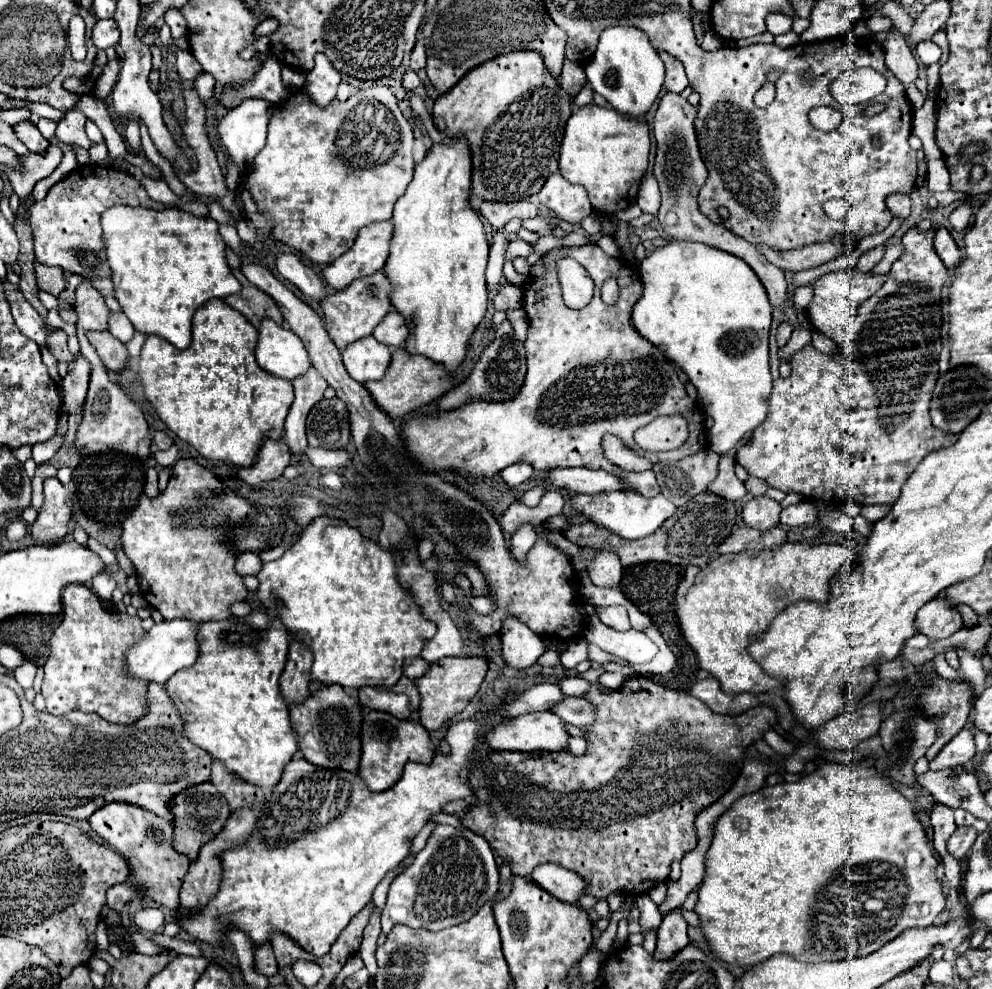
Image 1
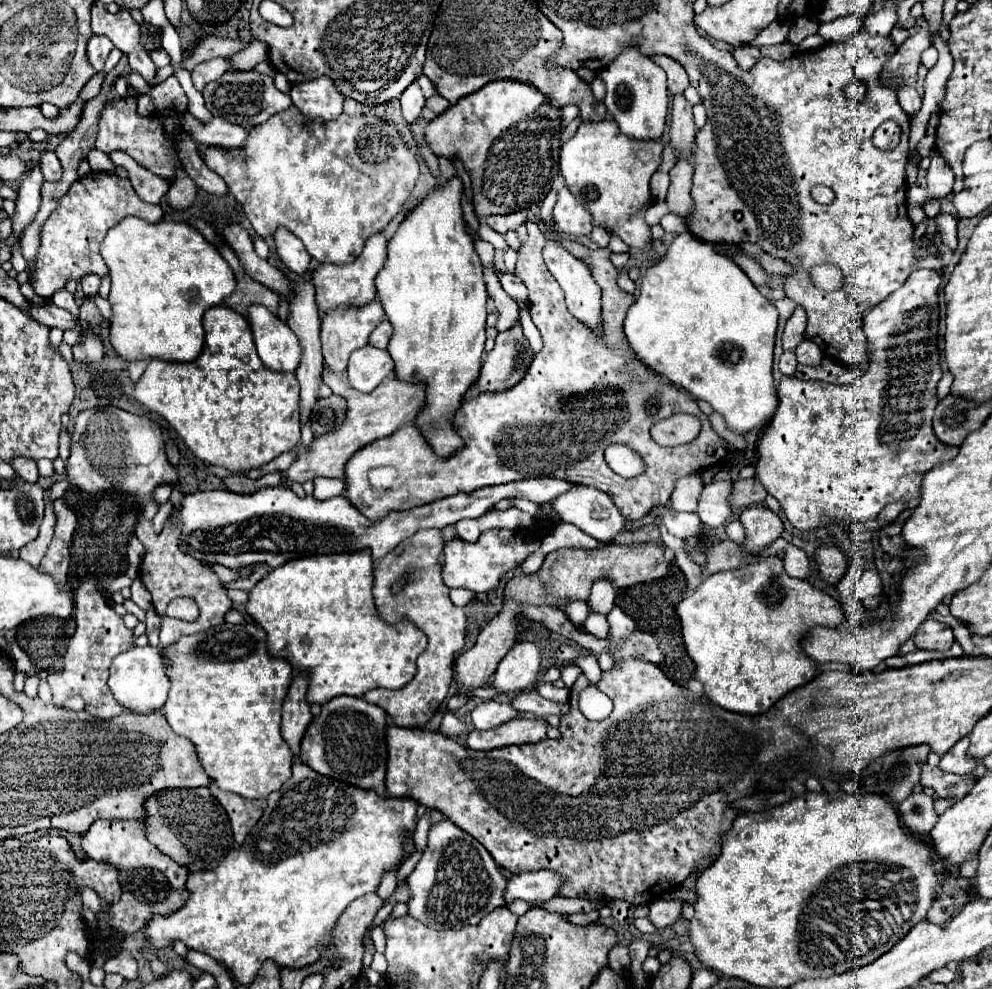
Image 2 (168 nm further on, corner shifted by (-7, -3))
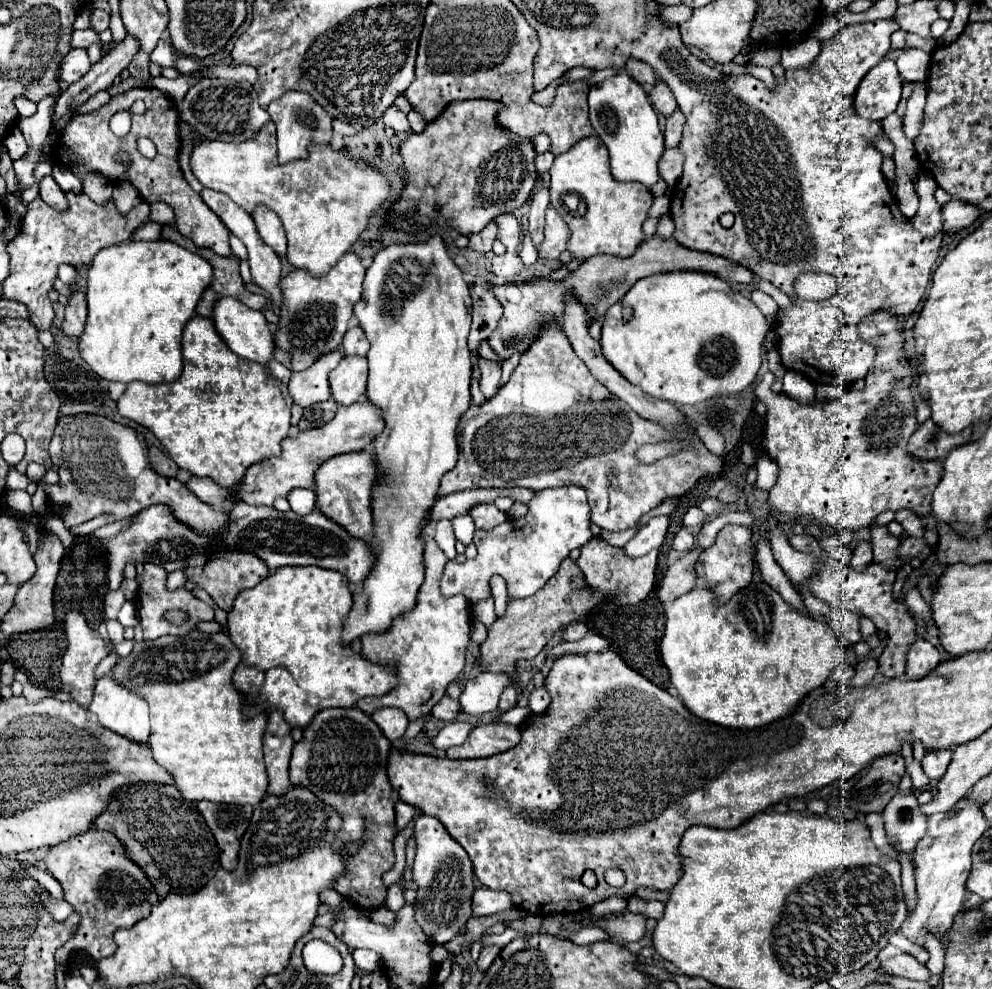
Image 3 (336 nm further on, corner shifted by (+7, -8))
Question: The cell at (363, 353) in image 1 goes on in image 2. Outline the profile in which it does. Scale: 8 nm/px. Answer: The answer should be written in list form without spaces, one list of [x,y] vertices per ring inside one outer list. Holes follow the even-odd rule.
[[[365,345],[363,349],[353,351],[353,355],[349,357],[349,385],[361,393],[371,393],[391,373],[393,363],[387,351]]]

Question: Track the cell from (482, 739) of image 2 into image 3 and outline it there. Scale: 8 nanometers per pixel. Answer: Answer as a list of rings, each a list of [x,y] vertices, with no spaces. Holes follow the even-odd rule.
[[[481,724],[471,730],[469,738],[461,746],[447,748],[447,756],[453,760],[485,758],[517,746],[519,740],[521,730],[513,724]]]

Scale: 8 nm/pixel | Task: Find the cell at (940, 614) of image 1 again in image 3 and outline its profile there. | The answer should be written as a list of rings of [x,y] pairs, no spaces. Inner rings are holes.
[[[919,636],[913,644],[909,644],[905,674],[907,674],[907,678],[917,680],[919,676],[925,676],[929,670],[933,670],[937,666],[937,662],[941,662],[937,648],[929,640]]]

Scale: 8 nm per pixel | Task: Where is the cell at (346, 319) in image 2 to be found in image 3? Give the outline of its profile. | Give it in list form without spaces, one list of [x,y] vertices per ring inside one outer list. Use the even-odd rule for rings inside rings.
[[[341,350],[327,352],[325,356],[319,356],[317,362],[313,362],[307,370],[295,372],[289,382],[289,394],[299,406],[311,406],[323,400],[331,398],[329,392],[329,372],[341,362],[345,354]]]

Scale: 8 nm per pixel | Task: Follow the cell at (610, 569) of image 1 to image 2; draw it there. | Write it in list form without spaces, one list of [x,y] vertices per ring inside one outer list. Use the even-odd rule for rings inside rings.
[[[601,579],[601,581],[595,581],[593,583],[593,591],[591,591],[591,597],[587,601],[589,605],[589,611],[593,613],[601,613],[601,615],[607,615],[613,605],[615,605],[615,587],[607,581],[607,579]]]

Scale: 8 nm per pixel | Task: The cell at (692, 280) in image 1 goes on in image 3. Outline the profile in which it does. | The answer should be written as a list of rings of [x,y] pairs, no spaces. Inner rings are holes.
[[[665,272],[665,274],[657,274],[657,276],[649,276],[645,280],[637,280],[637,284],[633,284],[633,288],[625,294],[623,302],[627,306],[633,308],[633,316],[629,320],[623,320],[623,306],[621,304],[613,304],[607,314],[603,316],[603,338],[601,338],[601,348],[605,358],[631,382],[637,384],[639,388],[643,388],[643,392],[659,398],[659,400],[667,400],[673,404],[699,404],[699,402],[707,402],[715,396],[723,396],[723,394],[737,394],[743,392],[757,376],[759,366],[761,366],[761,346],[765,342],[765,334],[769,332],[767,324],[765,324],[765,316],[761,314],[761,310],[745,296],[735,294],[725,280],[717,280],[715,276],[705,276],[705,272]]]

